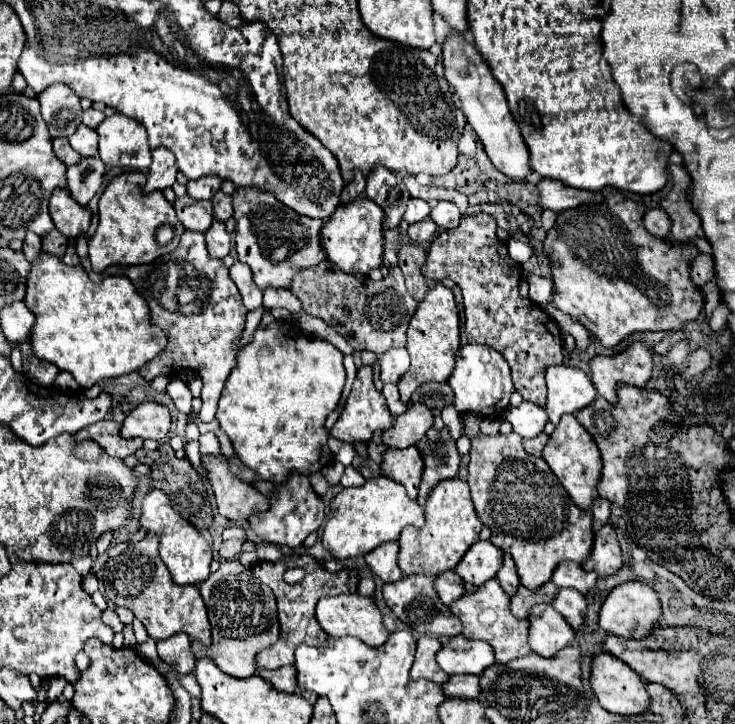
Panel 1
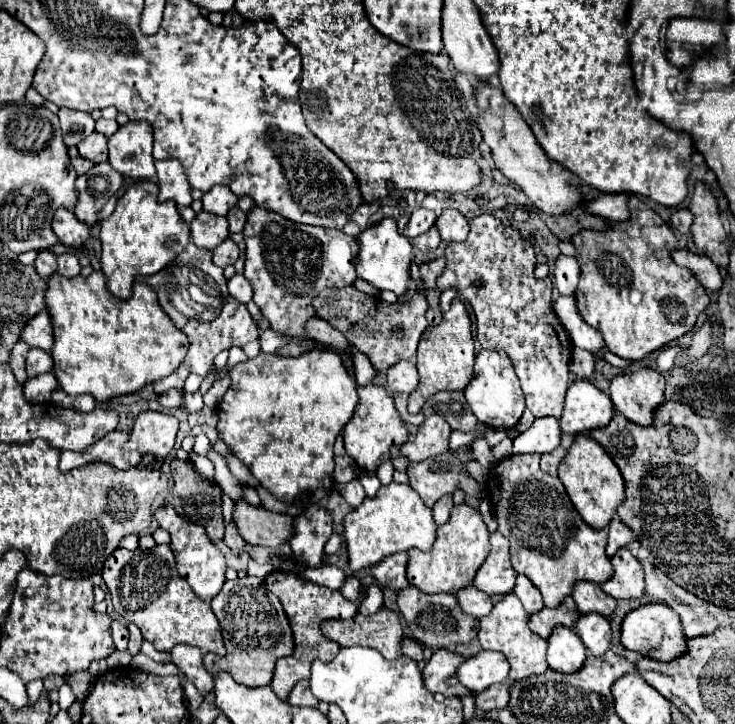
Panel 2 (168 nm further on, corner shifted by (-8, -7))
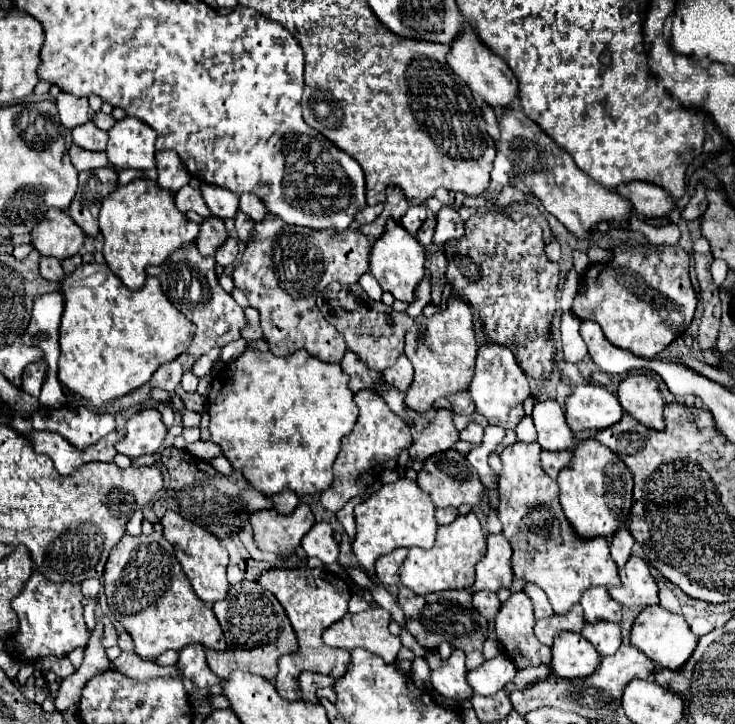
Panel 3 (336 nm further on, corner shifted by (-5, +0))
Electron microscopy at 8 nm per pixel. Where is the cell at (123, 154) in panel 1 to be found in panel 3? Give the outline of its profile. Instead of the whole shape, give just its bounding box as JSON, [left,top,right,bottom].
[106,118,156,170]

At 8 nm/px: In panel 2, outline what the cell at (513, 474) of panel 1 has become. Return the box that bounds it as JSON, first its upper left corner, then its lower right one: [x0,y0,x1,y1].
[487,453,613,607]

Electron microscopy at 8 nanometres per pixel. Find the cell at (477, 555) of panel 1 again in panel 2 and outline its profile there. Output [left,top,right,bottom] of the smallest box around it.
[473,531,517,595]

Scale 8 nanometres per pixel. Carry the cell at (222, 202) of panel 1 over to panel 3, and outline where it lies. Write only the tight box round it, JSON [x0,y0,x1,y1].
[236,212,254,242]

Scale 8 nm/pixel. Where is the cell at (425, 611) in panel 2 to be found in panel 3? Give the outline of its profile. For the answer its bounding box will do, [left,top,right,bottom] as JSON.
[398,586,488,670]

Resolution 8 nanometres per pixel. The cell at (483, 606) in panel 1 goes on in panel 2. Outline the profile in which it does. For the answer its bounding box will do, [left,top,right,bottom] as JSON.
[479,593,549,681]

